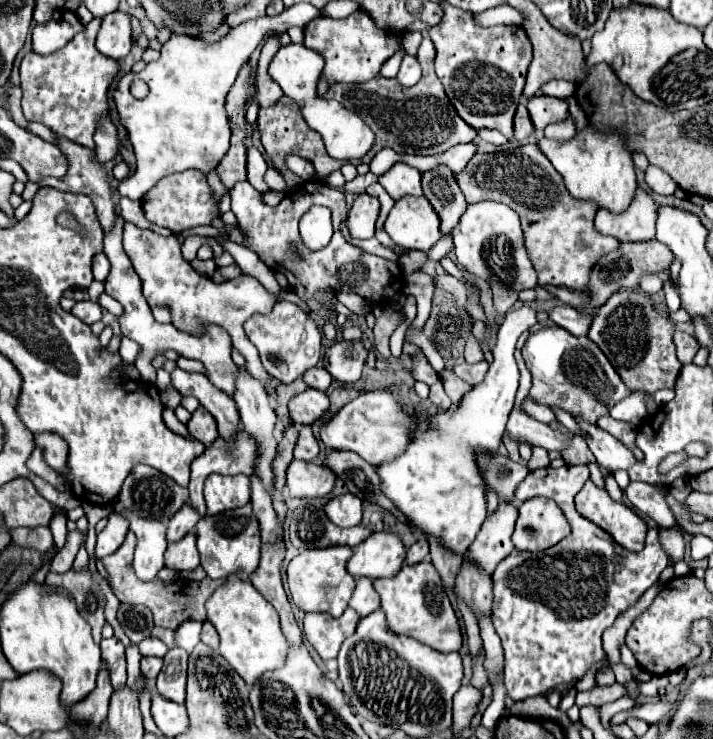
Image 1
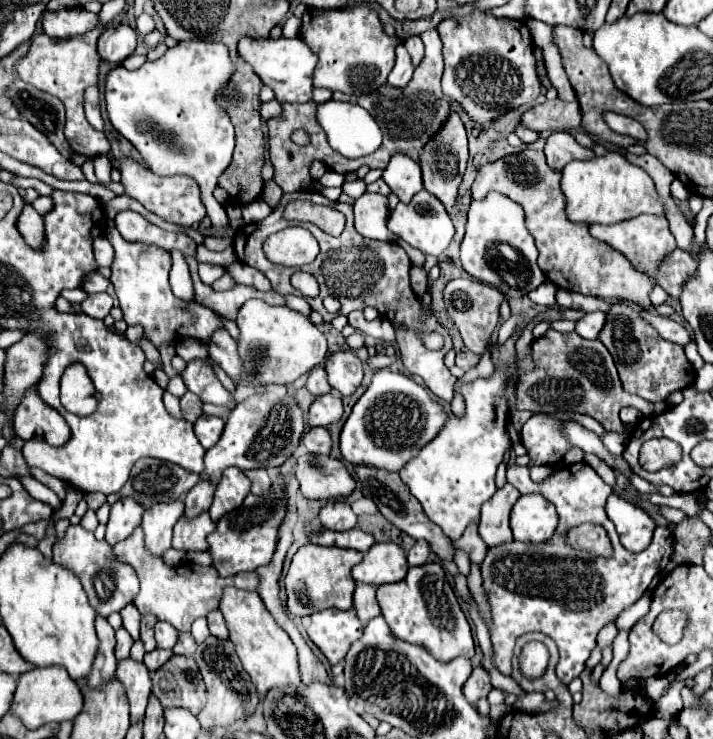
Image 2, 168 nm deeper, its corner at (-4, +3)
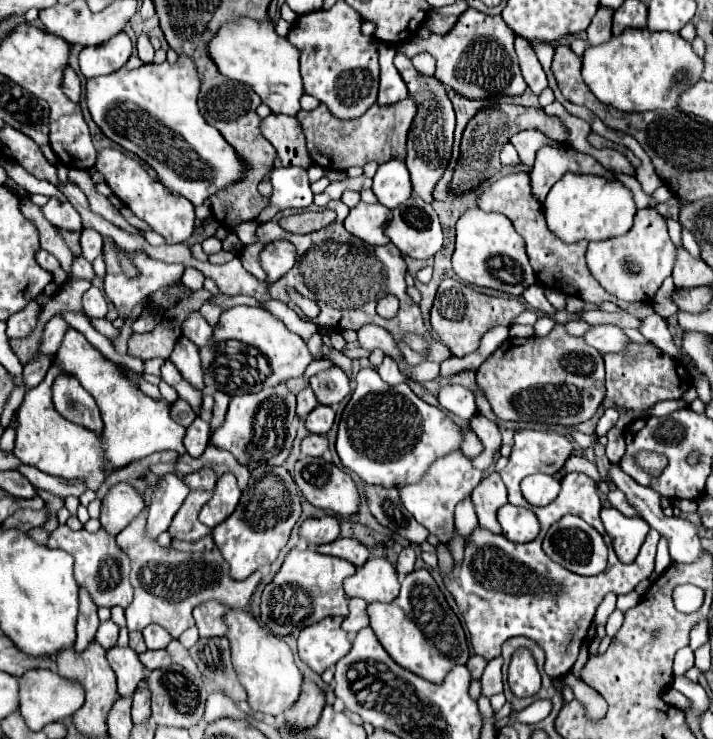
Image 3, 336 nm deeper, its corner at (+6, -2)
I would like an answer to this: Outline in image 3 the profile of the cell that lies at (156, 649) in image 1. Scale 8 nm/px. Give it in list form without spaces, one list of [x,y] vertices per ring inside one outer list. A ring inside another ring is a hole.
[[[150,624],[144,628],[144,640],[146,640],[146,646],[150,650],[160,650],[160,648],[166,648],[170,642],[172,642],[172,636],[158,624]]]

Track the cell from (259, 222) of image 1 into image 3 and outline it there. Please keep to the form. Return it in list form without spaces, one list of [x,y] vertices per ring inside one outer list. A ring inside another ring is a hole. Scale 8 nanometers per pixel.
[[[332,200],[324,208],[326,210],[334,210],[338,214],[336,220],[332,224],[328,224],[326,228],[320,228],[320,230],[304,234],[304,236],[290,234],[290,232],[282,230],[280,224],[278,224],[280,218],[299,213],[300,209],[292,208],[280,211],[270,222],[260,224],[258,226],[258,242],[252,244],[252,246],[244,246],[242,252],[240,252],[242,266],[250,274],[254,274],[256,278],[266,280],[266,272],[260,266],[260,252],[270,242],[286,238],[296,248],[296,264],[294,264],[294,268],[288,274],[284,274],[278,282],[274,282],[270,286],[270,296],[274,300],[280,300],[280,302],[288,304],[292,310],[296,310],[302,316],[298,306],[294,302],[290,302],[290,298],[286,296],[286,286],[294,286],[300,294],[304,294],[306,298],[310,298],[310,300],[314,300],[318,304],[320,314],[312,320],[318,326],[332,328],[332,330],[360,330],[364,324],[382,326],[382,328],[386,328],[394,336],[394,340],[398,342],[398,346],[400,346],[400,350],[402,350],[402,354],[404,354],[408,364],[418,364],[418,362],[424,362],[424,360],[440,364],[446,358],[450,358],[452,356],[450,350],[440,340],[434,340],[430,336],[430,332],[424,328],[418,304],[412,302],[412,298],[406,294],[406,280],[404,280],[404,276],[406,276],[406,262],[404,262],[402,254],[398,254],[398,250],[392,244],[388,244],[388,246],[372,246],[372,244],[366,244],[360,238],[352,236],[350,232],[346,232],[344,218],[348,216],[350,208],[342,200]],[[386,294],[394,294],[400,300],[400,310],[398,310],[396,318],[392,318],[392,320],[380,318],[376,314],[376,304]],[[408,332],[422,336],[428,342],[428,346],[430,346],[428,352],[412,350],[402,340],[404,334],[408,334]]]

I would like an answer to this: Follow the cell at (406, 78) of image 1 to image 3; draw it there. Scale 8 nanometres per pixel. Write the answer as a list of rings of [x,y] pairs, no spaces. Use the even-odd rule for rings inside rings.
[[[378,42],[378,56],[380,56],[380,92],[378,92],[378,104],[380,106],[392,106],[408,96],[408,88],[402,82],[402,76],[398,74],[394,66],[396,50],[392,44]]]

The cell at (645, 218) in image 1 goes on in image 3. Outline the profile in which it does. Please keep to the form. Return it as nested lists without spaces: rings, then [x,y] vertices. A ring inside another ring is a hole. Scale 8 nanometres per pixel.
[[[656,208],[638,210],[634,216],[634,226],[618,238],[590,242],[586,252],[588,268],[592,276],[620,300],[626,302],[650,302],[664,278],[672,274],[676,262],[676,246],[672,244],[666,228],[666,218],[656,212]]]

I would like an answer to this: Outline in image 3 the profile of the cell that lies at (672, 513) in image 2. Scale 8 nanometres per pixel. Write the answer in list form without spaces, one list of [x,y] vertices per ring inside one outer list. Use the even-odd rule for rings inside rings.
[[[616,489],[610,491],[607,497],[611,506],[622,512],[625,516],[638,516],[638,513],[632,506],[630,506],[629,502],[626,500],[625,494],[621,490]]]

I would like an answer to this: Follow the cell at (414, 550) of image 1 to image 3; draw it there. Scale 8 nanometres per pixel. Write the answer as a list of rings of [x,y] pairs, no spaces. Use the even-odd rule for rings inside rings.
[[[404,548],[398,556],[398,564],[396,564],[396,572],[398,578],[404,578],[406,574],[410,574],[414,570],[414,562],[416,562],[416,554],[412,548]]]

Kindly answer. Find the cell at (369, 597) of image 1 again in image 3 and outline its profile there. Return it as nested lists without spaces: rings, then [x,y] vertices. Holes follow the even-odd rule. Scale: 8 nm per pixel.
[[[350,598],[350,614],[342,622],[342,630],[346,630],[350,636],[354,636],[358,630],[362,630],[368,624],[366,606],[368,604],[358,598]]]

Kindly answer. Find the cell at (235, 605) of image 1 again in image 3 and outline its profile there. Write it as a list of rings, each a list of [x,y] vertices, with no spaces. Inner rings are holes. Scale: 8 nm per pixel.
[[[230,610],[226,614],[226,624],[228,624],[228,634],[226,638],[230,640],[232,648],[232,662],[238,672],[240,684],[248,692],[248,704],[254,712],[278,716],[286,712],[292,704],[296,704],[300,692],[302,692],[302,680],[304,676],[300,674],[294,654],[290,646],[278,638],[268,634],[252,616],[252,612],[246,610]]]

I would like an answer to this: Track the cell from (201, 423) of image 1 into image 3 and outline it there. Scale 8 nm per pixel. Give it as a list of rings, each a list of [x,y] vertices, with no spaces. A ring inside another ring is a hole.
[[[196,418],[190,426],[188,426],[188,432],[186,432],[186,438],[184,438],[184,446],[186,446],[186,452],[192,456],[192,458],[198,458],[202,456],[202,452],[206,450],[208,446],[208,440],[210,440],[210,430],[208,430],[208,422],[204,422],[202,418]]]

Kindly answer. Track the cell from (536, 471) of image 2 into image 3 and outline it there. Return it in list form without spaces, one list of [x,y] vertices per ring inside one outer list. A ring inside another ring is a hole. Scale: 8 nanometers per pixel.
[[[537,473],[522,480],[522,494],[532,506],[546,506],[558,496],[558,486],[553,476]]]

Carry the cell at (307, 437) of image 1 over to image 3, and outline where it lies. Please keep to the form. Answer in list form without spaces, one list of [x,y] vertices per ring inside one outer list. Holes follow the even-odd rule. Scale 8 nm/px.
[[[310,434],[302,440],[302,454],[306,456],[322,456],[328,450],[328,438],[320,434]]]

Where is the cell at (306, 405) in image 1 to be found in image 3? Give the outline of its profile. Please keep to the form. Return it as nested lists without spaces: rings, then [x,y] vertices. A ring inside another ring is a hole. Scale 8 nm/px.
[[[316,406],[308,418],[306,418],[306,428],[312,434],[326,434],[334,424],[334,410],[330,406]]]

